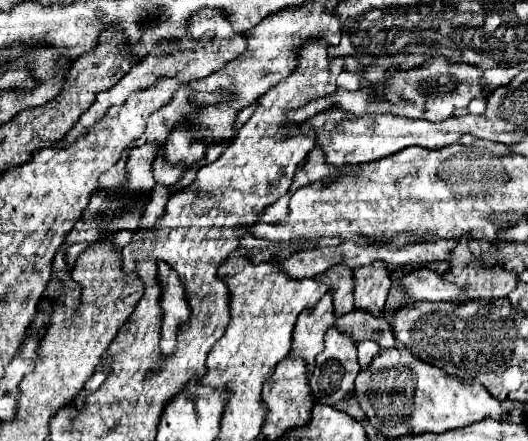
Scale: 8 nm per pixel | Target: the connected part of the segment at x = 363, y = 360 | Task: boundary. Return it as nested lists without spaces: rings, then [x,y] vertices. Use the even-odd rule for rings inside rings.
[[[360,343],[358,345],[358,363],[362,367],[362,371],[368,371],[372,359],[380,353],[380,349],[376,347],[376,343]]]

